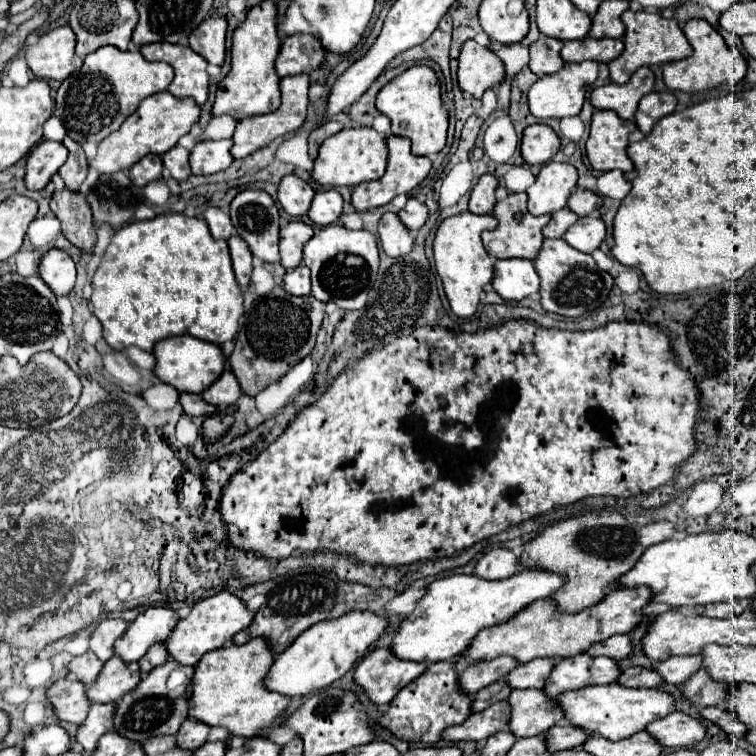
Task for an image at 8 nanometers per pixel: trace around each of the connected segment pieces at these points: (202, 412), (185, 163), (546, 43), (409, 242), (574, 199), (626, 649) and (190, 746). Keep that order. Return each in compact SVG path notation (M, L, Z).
M181 392L179 394L179 402L181 402L181 406L183 406L183 410L185 410L187 416L211 416L217 410L215 406L203 402L203 398L197 396L197 394Z
M173 146L163 154L163 166L171 172L175 180L187 180L191 176L191 166L189 166L189 150L181 146Z
M539 38L537 42L533 42L529 46L529 52L531 52L531 60L529 60L529 68L539 76L547 76L547 74L553 74L557 70L561 70L565 66L563 58L561 58L561 48L563 48L563 42L561 40L555 40L555 38Z
M395 212L383 214L383 218L379 222L379 238L381 238L383 250L393 258L409 254L413 248L413 242L415 242Z
M577 188L571 198L569 198L569 208L577 214L577 216L589 216L593 210L597 210L601 206L601 196L593 194L589 190Z
M621 634L621 636L611 636L603 642L597 642L597 644L591 644L585 652L589 656L609 656L609 658L615 658L613 654L625 654L629 656L633 650L631 646L631 638L627 634Z
M193 718L185 720L183 726L179 728L179 732L175 734L177 746L185 748L185 750L197 750L199 746L203 746L207 742L207 734L209 734L209 726L203 722L195 722Z

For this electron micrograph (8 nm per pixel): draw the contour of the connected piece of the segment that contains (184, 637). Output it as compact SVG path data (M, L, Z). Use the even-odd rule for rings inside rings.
M221 590L219 594L197 602L191 608L189 616L177 622L175 630L171 632L171 638L167 638L167 642L165 642L167 652L173 660L181 662L183 666L195 666L205 652L223 648L227 642L233 640L233 636L237 632L247 628L251 624L251 620L253 620L253 612L249 612L245 608L243 600L227 590Z

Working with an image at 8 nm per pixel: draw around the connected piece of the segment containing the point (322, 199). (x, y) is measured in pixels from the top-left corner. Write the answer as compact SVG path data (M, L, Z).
M325 190L315 194L311 210L309 210L309 218L315 224L327 226L331 222L335 222L343 212L343 198L337 190Z

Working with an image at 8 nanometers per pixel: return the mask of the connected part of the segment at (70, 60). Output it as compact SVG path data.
M59 26L43 36L33 46L25 48L29 68L43 80L65 80L71 72L79 70L83 60L75 54L75 32L71 26Z

